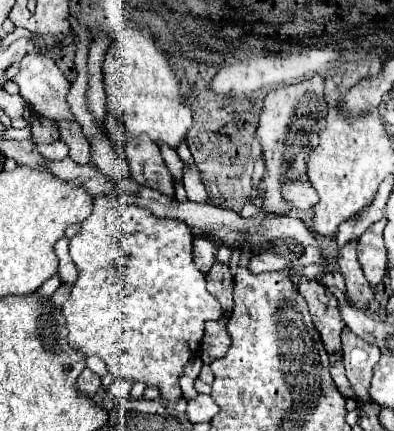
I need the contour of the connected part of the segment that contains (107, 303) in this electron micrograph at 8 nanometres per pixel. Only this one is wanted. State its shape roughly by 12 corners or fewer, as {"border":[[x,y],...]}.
{"border":[[86,27],[68,103],[122,187],[70,239],[66,341],[184,399],[220,303],[176,219],[132,205],[128,161],[86,109]]}

